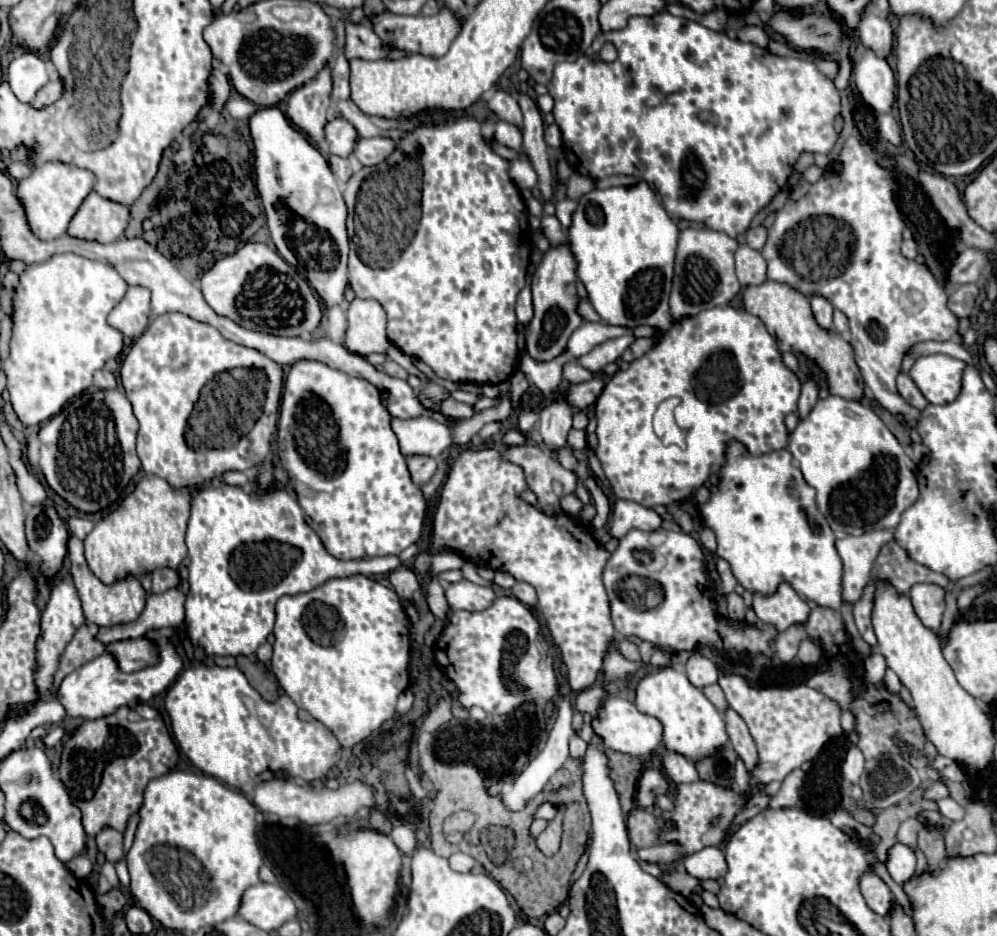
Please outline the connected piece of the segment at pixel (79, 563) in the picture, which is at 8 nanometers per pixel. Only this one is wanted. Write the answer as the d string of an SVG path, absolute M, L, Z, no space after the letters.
M77 536L69 538L67 548L69 548L69 560L71 560L71 576L73 576L73 582L77 586L77 592L79 592L81 604L83 604L85 620L93 622L97 626L113 626L113 624L121 624L121 622L127 624L127 622L137 620L145 608L145 598L147 598L141 582L133 574L127 574L125 578L107 586L87 566L85 556L83 556L83 542Z

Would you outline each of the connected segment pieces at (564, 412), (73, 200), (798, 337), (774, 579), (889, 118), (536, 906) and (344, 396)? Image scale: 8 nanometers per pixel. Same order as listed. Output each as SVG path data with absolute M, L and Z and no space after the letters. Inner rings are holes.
M553 402L541 412L539 434L553 452L567 448L567 434L571 430L571 406L567 402Z
M45 162L43 166L33 168L27 178L19 180L17 188L17 194L23 200L27 222L33 234L41 240L53 240L63 236L67 232L71 218L77 214L79 206L93 190L93 186L95 186L95 174L91 174L91 170L83 170L65 162Z
M765 280L759 286L747 286L743 290L743 306L749 314L755 314L757 318L763 320L769 334L777 338L779 350L801 352L823 368L829 382L829 394L835 394L847 400L859 400L863 396L865 384L853 360L853 350L849 342L845 342L837 332L825 332L823 328L817 326L809 300L803 294L799 294L787 284Z
M729 442L717 492L701 506L701 516L717 536L717 556L729 562L747 592L771 596L781 584L789 584L805 602L841 608L843 564L835 548L837 538L819 514L815 490L803 482L789 450L755 456L741 442Z
M891 112L883 114L879 118L879 134L881 134L881 138L885 138L887 142L891 142L895 146L901 144L901 130L899 130L899 124L895 122Z
M575 782L573 786L569 788L563 788L559 792L553 792L559 800L533 800L523 812L509 812L501 806L499 800L495 798L489 798L487 794L475 798L471 802L469 808L473 808L471 812L477 814L479 818L479 824L481 822L487 822L487 826L509 826L515 830L515 836L517 836L517 850L513 854L511 860L507 860L503 866L495 866L485 850L475 850L473 852L473 858L479 860L483 864L483 868L487 870L489 876L493 876L501 888L505 888L519 904L519 908L527 914L527 916L535 916L535 918L541 918L543 914L553 914L569 896L569 888L571 888L571 874L581 858L581 854L585 852L585 844L587 844L587 838L589 838L589 826L591 826L591 820L589 820L589 812L587 812L587 806L583 802L583 794L581 794L581 782ZM543 802L551 802L555 806L565 806L565 816L563 816L563 840L561 840L561 848L557 854L553 856L545 856L541 854L539 850L533 850L533 838L529 834L529 826L533 822L533 816L537 812L537 808L543 804Z
M295 362L287 374L285 380L285 388L283 388L283 398L281 398L281 410L279 410L279 420L277 420L277 446L281 452L281 458L285 462L285 468L289 472L291 480L299 480L303 484L307 484L309 488L317 490L315 498L299 498L299 506L303 508L303 512L311 518L311 528L315 530L315 534L319 536L319 540L323 542L325 550L339 558L339 560L355 560L355 558L373 558L373 556L387 556L387 554L401 554L407 546L415 544L423 532L423 522L425 522L425 514L427 514L427 504L423 498L423 490L421 486L417 486L411 480L411 472L407 470L407 458L399 448L399 440L395 436L395 432L391 430L391 414L387 410L387 406L383 404L383 394L385 390L379 390L375 384L367 382L365 378L351 378L349 374L343 374L339 370L333 370L321 362Z

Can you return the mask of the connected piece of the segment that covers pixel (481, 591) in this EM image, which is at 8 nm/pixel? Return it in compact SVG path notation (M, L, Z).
M461 580L445 586L445 598L451 610L485 610L495 600L495 592L489 586Z

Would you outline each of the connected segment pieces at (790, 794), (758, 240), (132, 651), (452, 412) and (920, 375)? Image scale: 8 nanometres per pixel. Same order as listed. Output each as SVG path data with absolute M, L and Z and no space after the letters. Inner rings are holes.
M793 770L785 780L783 780L783 786L781 790L771 798L771 808L785 808L785 806L795 806L799 794L797 794L797 788L799 788L799 782L803 780L803 770Z
M757 226L757 228L751 228L749 232L747 232L747 244L751 246L751 248L755 248L755 250L761 250L763 248L763 244L765 244L765 238L767 238L767 230L763 228L763 226Z
M145 638L115 642L115 644L109 644L107 650L115 656L115 660L119 662L119 668L123 672L135 672L135 670L141 670L141 668L157 662L157 650Z
M453 398L441 402L441 410L453 418L471 418L475 414L475 406L473 404L461 404Z
M947 354L921 356L909 376L931 404L949 404L959 396L965 362Z

